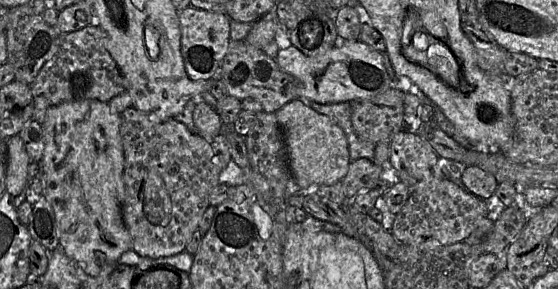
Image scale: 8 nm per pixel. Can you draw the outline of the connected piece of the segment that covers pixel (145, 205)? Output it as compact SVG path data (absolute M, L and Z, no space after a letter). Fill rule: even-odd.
M130 107L121 114L121 137L124 148L125 196L121 213L129 231L132 250L148 258L168 257L183 252L206 209L210 197L219 184L221 169L211 142L192 133L185 124L168 119L154 121L143 111Z

